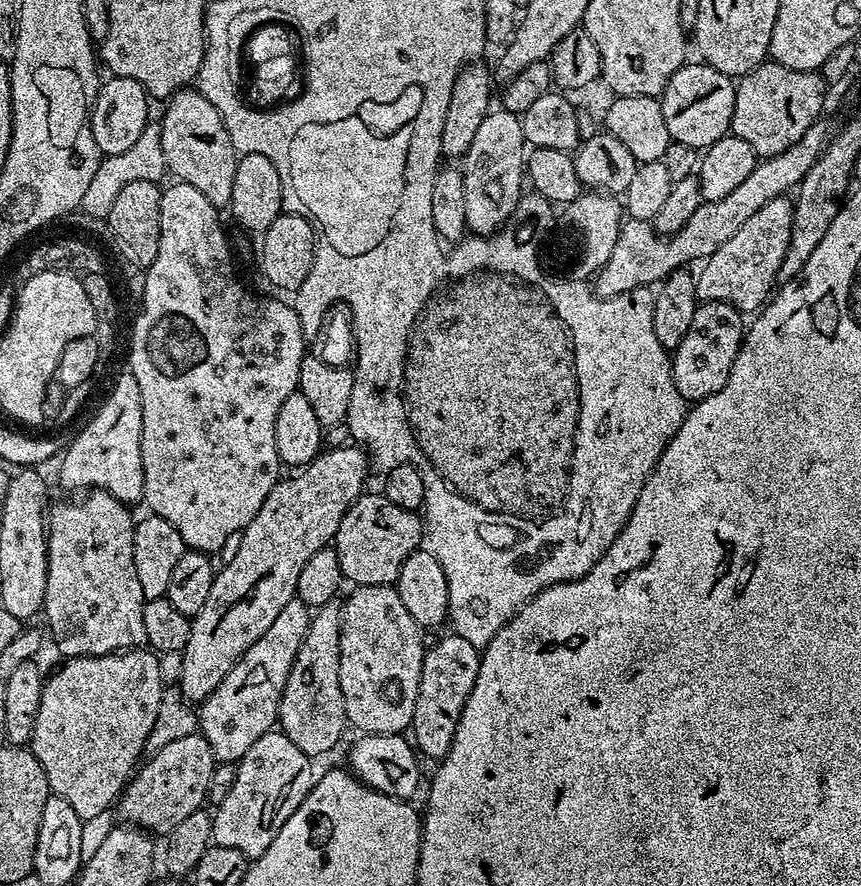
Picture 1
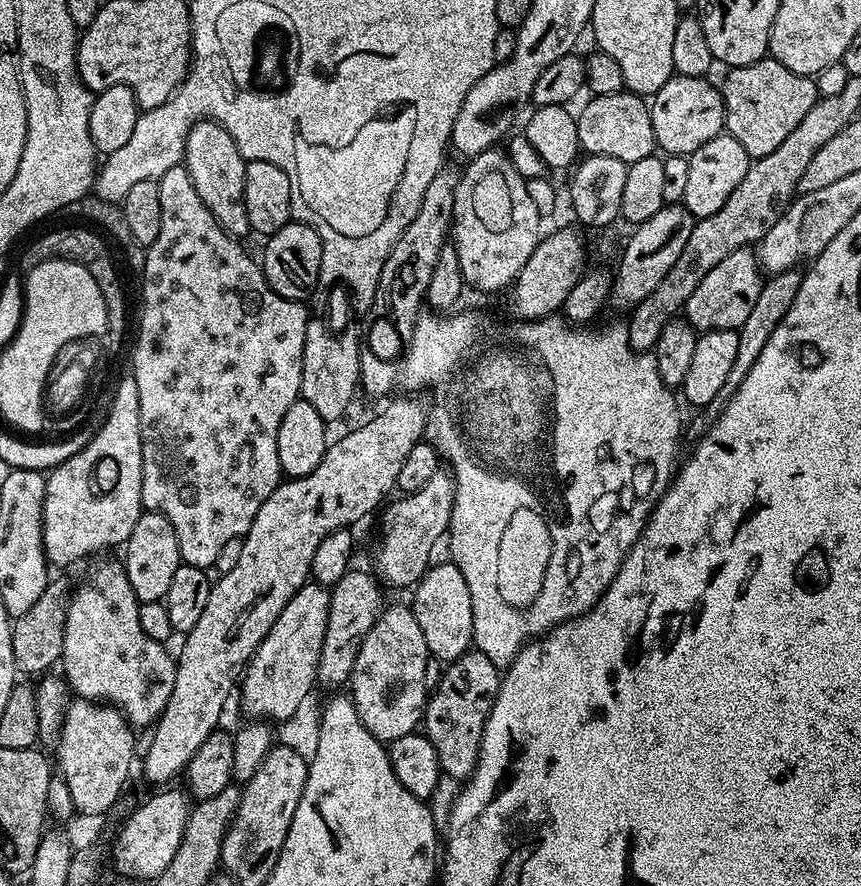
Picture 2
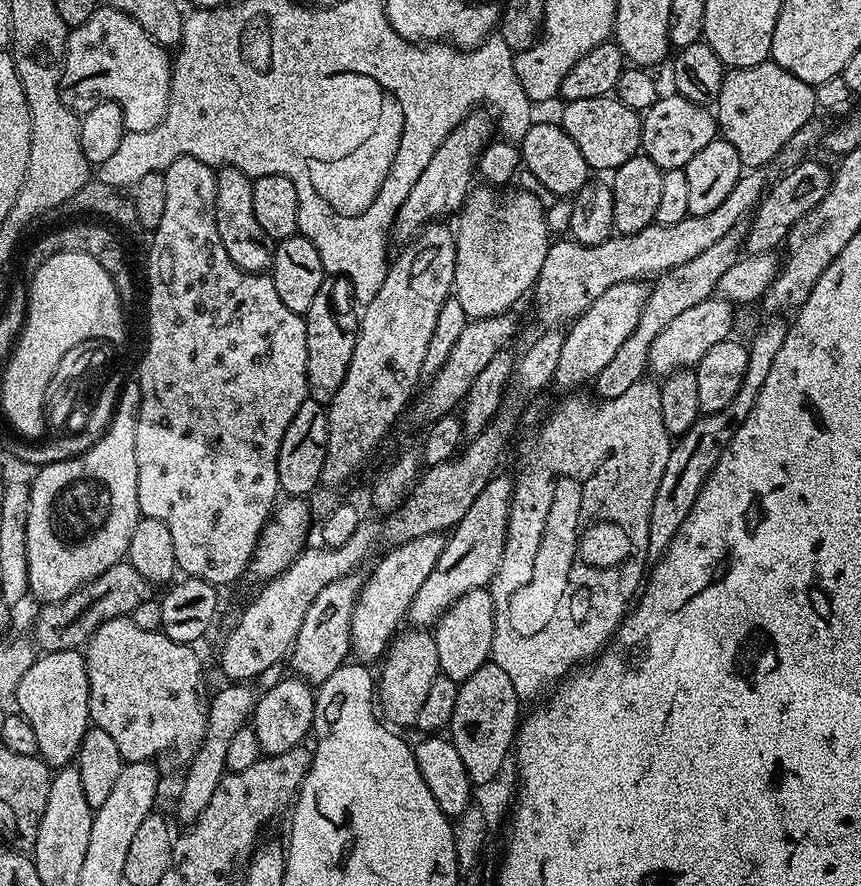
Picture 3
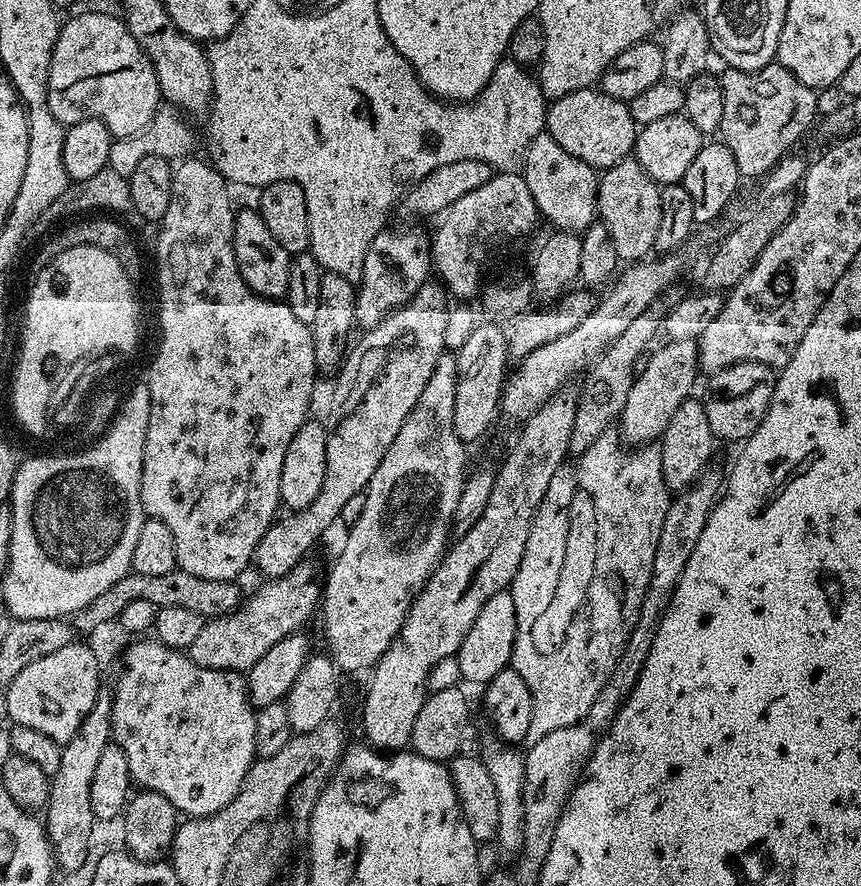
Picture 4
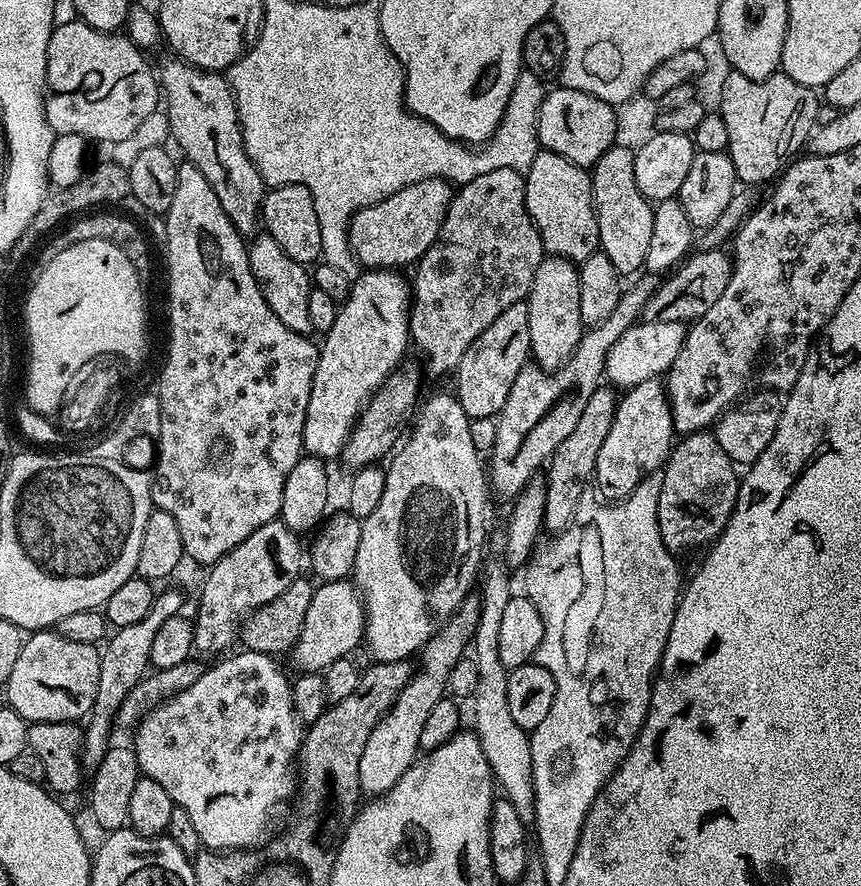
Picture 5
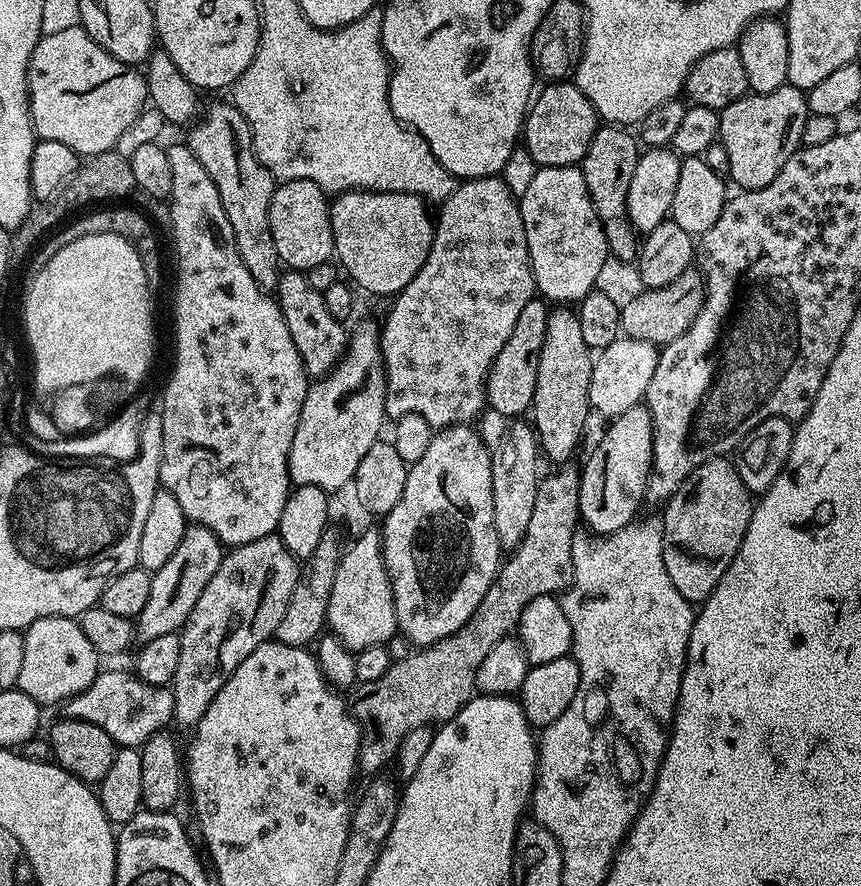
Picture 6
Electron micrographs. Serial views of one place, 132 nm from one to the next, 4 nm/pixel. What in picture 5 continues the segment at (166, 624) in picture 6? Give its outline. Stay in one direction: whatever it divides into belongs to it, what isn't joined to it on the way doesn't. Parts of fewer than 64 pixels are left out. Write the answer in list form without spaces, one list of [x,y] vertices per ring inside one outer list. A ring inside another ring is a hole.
[[[168,588],[165,592],[157,591],[146,618],[132,623],[131,626],[122,626],[115,629],[107,637],[103,647],[99,649],[98,694],[94,698],[94,706],[82,728],[84,745],[80,751],[80,762],[85,769],[95,770],[102,762],[102,758],[106,758],[108,749],[113,743],[112,728],[114,729],[116,714],[122,702],[126,700],[126,694],[130,694],[130,690],[134,690],[134,686],[138,686],[138,682],[143,680],[149,671],[148,655],[150,654],[150,646],[154,643],[154,637],[158,635],[158,630],[162,627],[162,622],[166,622],[166,618],[181,615],[183,608],[180,607],[183,604],[184,596],[178,589]]]

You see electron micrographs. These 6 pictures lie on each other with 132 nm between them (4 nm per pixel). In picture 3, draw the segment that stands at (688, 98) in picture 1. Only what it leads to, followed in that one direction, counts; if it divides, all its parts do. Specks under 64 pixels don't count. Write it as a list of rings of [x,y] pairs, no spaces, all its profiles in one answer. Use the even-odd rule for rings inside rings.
[[[679,94],[671,95],[661,95],[649,106],[647,112],[643,113],[640,121],[640,147],[643,155],[665,170],[684,169],[690,158],[694,158],[698,150],[702,150],[702,146],[710,146],[710,142],[718,136],[715,115],[705,105],[695,104]]]

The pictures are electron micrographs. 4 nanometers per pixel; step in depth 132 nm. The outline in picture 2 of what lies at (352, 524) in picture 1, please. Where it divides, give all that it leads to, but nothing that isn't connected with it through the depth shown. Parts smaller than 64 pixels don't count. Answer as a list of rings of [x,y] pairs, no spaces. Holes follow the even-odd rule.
[[[441,470],[426,482],[426,486],[422,486],[422,490],[401,495],[401,500],[393,499],[383,509],[384,525],[380,528],[380,541],[376,544],[371,565],[381,585],[408,590],[424,577],[433,563],[432,551],[436,543],[439,540],[441,543],[448,531],[455,493],[456,481],[451,471]]]

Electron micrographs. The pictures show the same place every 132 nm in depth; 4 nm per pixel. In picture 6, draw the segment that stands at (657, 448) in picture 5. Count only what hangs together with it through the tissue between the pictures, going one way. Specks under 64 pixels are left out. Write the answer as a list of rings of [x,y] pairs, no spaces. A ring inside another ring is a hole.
[[[637,406],[626,410],[621,416],[615,417],[612,424],[604,432],[604,437],[596,444],[596,449],[582,464],[580,474],[580,519],[592,534],[608,536],[612,532],[622,530],[637,519],[636,511],[640,503],[645,503],[648,488],[648,474],[652,469],[652,419],[647,407]]]

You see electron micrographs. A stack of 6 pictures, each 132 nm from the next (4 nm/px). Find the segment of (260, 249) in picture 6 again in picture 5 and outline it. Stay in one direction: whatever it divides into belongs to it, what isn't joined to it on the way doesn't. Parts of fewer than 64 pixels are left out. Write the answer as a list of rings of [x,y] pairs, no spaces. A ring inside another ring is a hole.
[[[171,58],[158,68],[158,83],[166,107],[171,139],[185,152],[187,163],[206,174],[206,182],[218,194],[226,218],[248,238],[261,227],[266,185],[244,149],[240,119],[232,88],[220,72],[205,72],[185,60]]]

